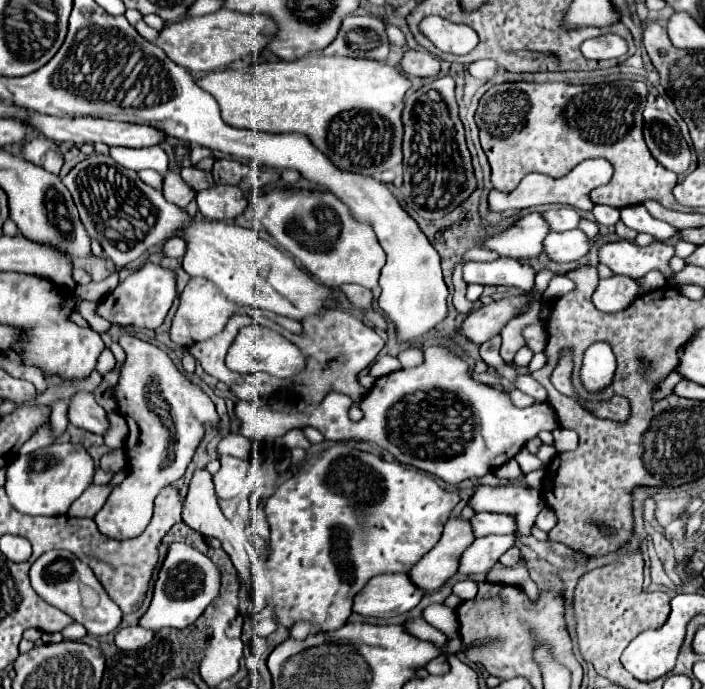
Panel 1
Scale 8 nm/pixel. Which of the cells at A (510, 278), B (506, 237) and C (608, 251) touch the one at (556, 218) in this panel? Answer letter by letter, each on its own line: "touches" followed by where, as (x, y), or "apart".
A: apart
B: touches (545, 222)
C: apart

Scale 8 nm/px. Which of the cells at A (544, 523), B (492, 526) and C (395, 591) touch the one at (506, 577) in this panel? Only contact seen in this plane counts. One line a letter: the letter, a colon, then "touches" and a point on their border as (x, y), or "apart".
A: apart
B: apart
C: apart

